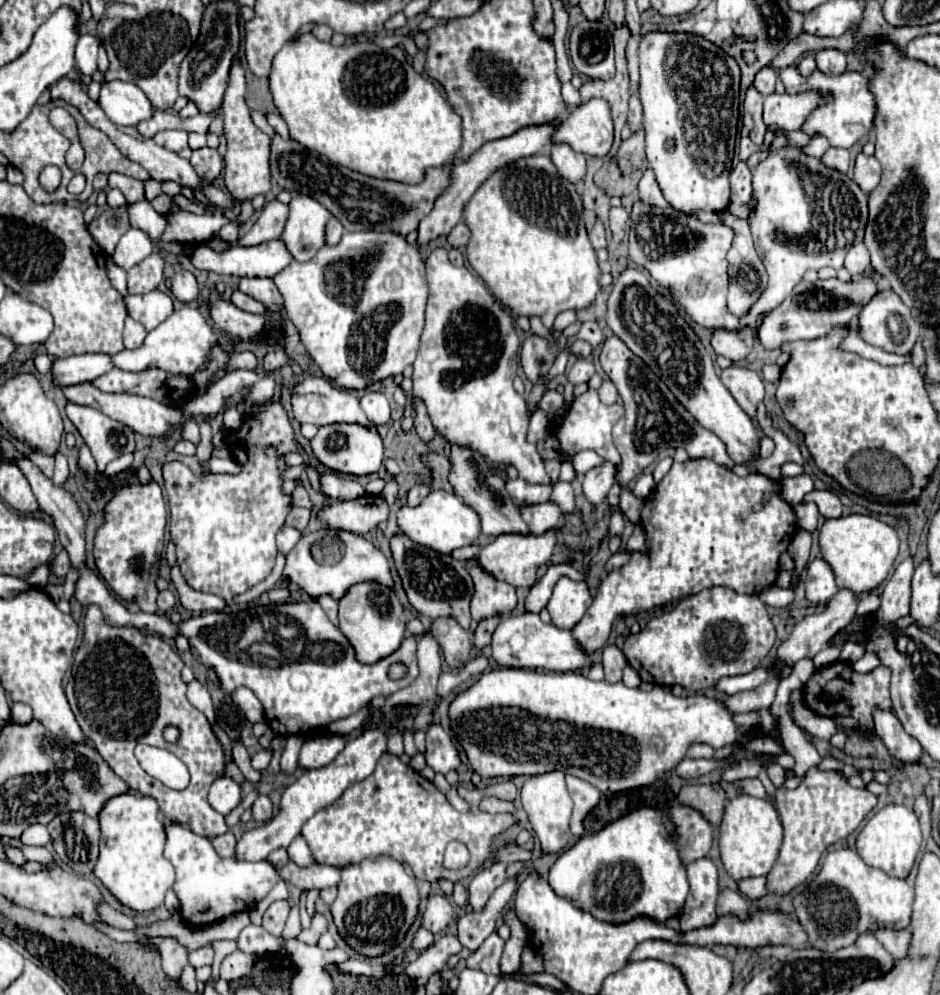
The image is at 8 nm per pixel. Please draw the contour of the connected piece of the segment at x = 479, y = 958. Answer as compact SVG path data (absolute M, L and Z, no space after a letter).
M491 933L483 945L475 951L475 955L471 955L465 965L469 969L479 969L483 973L491 973L491 975L501 975L501 969L499 969L499 959L501 959L501 953L503 953L503 945L505 941L497 935L497 933Z

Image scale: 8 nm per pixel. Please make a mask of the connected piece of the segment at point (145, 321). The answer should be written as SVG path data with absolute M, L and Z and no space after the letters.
M155 289L145 295L127 295L125 305L129 315L147 331L161 325L173 313L173 301L167 293Z

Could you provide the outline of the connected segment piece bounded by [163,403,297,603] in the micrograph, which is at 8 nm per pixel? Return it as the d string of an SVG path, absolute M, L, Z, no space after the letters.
M269 403L247 415L239 431L227 435L229 449L233 449L235 461L243 467L239 475L205 475L197 477L183 463L165 463L163 479L171 505L171 541L177 549L177 563L185 581L205 593L223 597L227 603L239 593L245 593L249 587L261 583L275 565L275 535L281 529L287 513L291 511L291 497L281 493L281 471L287 469L283 453L297 451L293 427L287 419L287 413L281 403Z

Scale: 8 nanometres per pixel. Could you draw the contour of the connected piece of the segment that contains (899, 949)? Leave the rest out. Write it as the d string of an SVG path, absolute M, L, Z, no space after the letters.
M879 929L873 935L883 943L883 947L895 959L905 959L907 957L907 951L909 951L909 945L911 945L911 931L909 929L905 929L905 931L885 931L885 929Z

